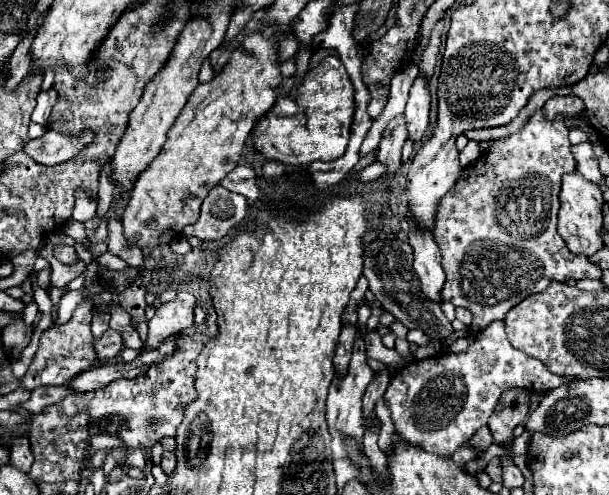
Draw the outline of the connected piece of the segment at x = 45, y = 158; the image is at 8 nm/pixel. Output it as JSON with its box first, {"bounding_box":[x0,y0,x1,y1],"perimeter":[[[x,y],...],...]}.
{"bounding_box":[23,131,94,165],"perimeter":[[[47,131],[39,139],[31,139],[23,151],[41,165],[57,165],[71,159],[79,153],[79,147],[85,147],[94,135],[91,131],[83,131],[79,137],[67,137],[59,131]]]}

